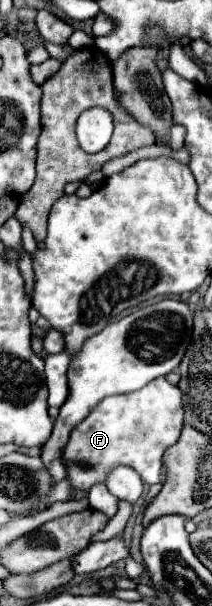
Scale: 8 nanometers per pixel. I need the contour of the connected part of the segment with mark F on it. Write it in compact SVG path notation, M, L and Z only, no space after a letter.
M165 378L151 380L147 386L143 386L137 392L131 392L131 394L109 396L109 398L101 400L101 404L81 424L77 424L71 430L69 440L67 440L65 448L63 448L63 456L61 456L61 460L63 460L65 468L67 468L67 480L71 482L71 486L75 490L89 492L93 484L105 482L113 468L129 466L141 476L143 482L157 484L157 482L161 482L161 458L163 458L163 452L179 440L181 428L183 428L181 390L177 386L173 386L173 384L169 384Z

